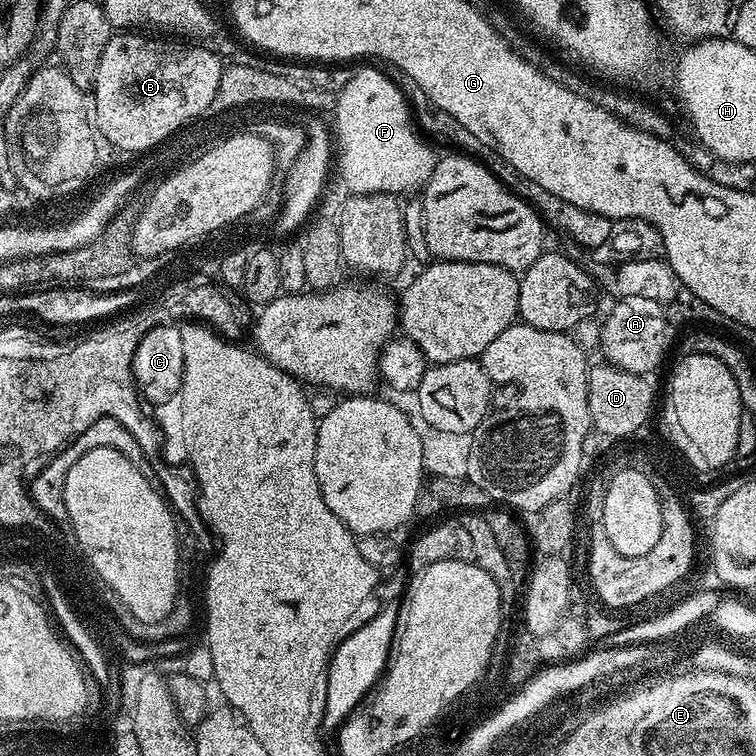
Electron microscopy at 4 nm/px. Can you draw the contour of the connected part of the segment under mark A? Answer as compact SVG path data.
M620 296L617 301L600 325L601 338L598 348L600 352L604 351L603 359L616 368L630 370L634 374L655 373L660 359L668 352L669 317L666 315L666 309L658 302L650 302L650 298Z

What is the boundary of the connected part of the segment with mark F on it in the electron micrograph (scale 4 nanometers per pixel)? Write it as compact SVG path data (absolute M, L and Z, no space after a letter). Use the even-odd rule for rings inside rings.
M360 68L348 81L344 84L344 89L340 92L340 97L336 100L336 126L334 124L334 144L338 149L338 162L340 158L340 176L339 179L347 188L349 193L360 193L362 195L373 195L375 192L386 192L389 194L411 193L411 188L419 189L421 186L428 183L430 174L436 169L438 159L437 153L432 153L432 148L428 144L429 141L414 127L414 113L408 107L408 100L404 97L403 91L395 82L395 79L390 75L387 76L384 72L379 72L376 68Z

